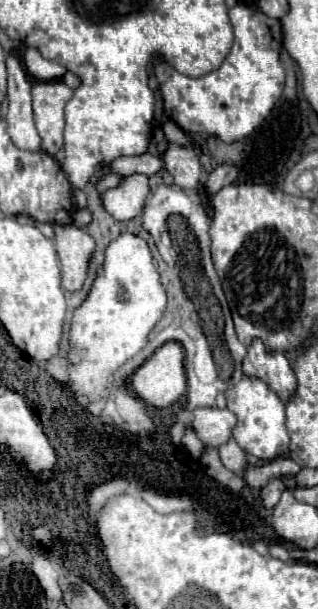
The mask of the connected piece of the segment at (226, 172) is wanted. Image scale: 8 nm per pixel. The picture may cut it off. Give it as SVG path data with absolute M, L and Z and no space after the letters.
M219 165L217 169L211 171L211 175L209 175L207 183L205 183L205 191L209 195L215 195L219 189L223 189L225 185L231 185L235 179L237 179L235 167L223 167L223 165Z

